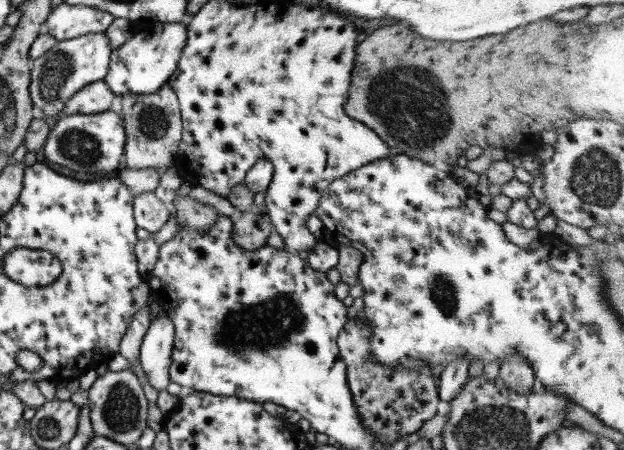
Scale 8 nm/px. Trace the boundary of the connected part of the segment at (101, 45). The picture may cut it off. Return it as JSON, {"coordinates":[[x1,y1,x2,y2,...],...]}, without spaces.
{"coordinates":[[105,32,85,33,81,37,56,42,46,53,30,63,29,92,33,107,42,111,42,117,55,121,76,92,106,77,112,50]]}

